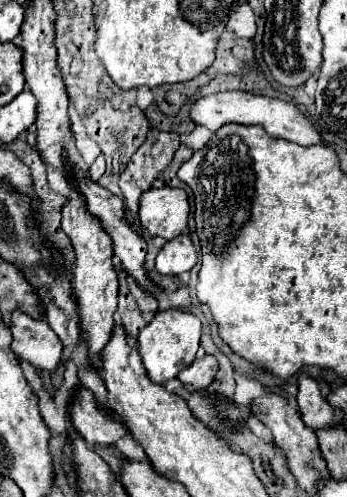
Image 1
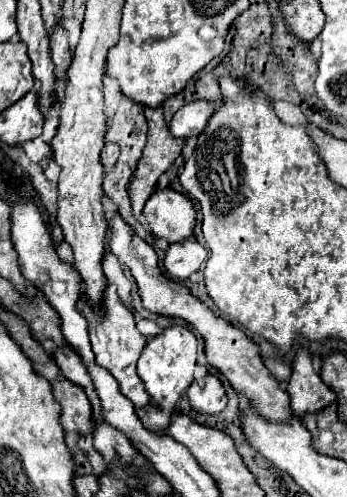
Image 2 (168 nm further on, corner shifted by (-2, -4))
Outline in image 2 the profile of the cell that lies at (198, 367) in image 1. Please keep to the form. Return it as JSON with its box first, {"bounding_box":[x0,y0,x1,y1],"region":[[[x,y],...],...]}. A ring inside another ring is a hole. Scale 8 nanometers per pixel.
{"bounding_box":[186,374,228,416],"region":[[[208,374],[204,382],[192,382],[186,396],[192,410],[200,414],[210,414],[210,416],[220,414],[228,402],[222,382],[212,374]]]}

